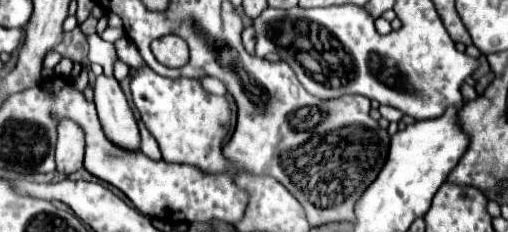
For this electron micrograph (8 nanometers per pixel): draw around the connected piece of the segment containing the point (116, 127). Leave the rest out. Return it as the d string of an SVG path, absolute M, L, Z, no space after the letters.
M103 74L97 76L95 106L107 140L123 150L137 152L141 144L137 120L115 78L107 78Z

